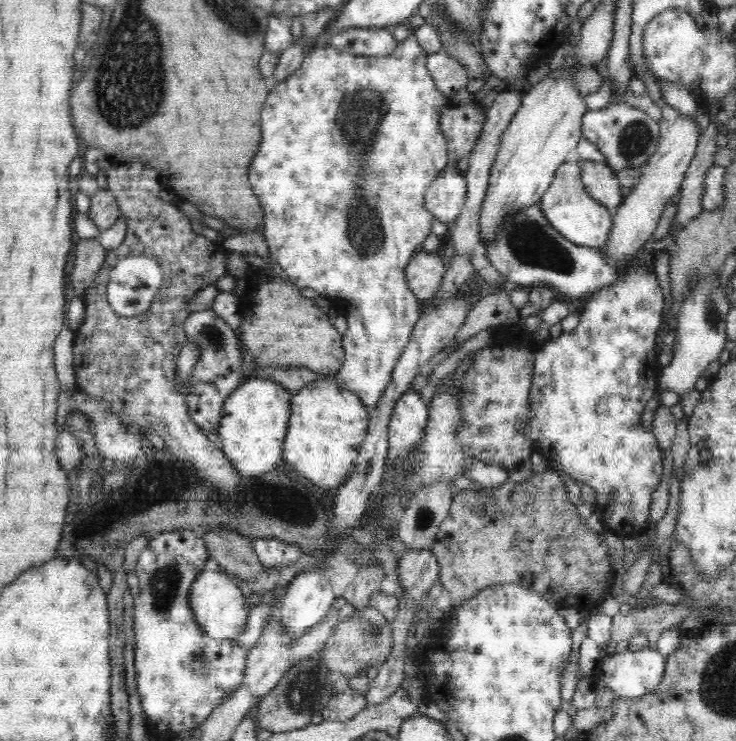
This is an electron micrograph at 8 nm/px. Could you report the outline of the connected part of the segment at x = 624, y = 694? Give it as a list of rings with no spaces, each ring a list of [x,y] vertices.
[[[646,647],[642,650],[630,650],[623,653],[615,653],[601,661],[593,675],[596,678],[597,688],[611,690],[617,698],[629,701],[638,697],[643,697],[652,692],[664,674],[665,655],[657,647]]]

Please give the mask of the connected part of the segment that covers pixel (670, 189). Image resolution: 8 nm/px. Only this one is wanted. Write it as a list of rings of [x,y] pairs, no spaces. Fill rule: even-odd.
[[[642,72],[638,77],[646,85],[646,89],[648,89],[647,95],[662,109],[662,118],[659,122],[660,140],[658,148],[656,148],[656,154],[640,167],[638,182],[622,198],[622,204],[613,213],[610,236],[599,247],[599,249],[605,248],[607,250],[606,257],[618,261],[632,258],[640,248],[644,248],[646,242],[654,234],[662,210],[669,203],[670,198],[678,194],[681,188],[687,168],[696,154],[701,135],[700,127],[698,127],[694,117],[680,115],[674,107],[670,107],[665,102],[661,89],[656,85],[654,77],[646,74],[646,72]]]

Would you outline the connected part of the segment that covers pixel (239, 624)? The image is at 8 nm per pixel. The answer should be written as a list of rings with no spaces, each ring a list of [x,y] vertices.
[[[204,569],[198,574],[198,578],[192,582],[192,588],[190,588],[190,607],[196,615],[202,631],[211,639],[215,639],[221,646],[226,646],[242,634],[246,620],[250,616],[246,597],[234,584],[232,576],[222,570],[208,571]]]

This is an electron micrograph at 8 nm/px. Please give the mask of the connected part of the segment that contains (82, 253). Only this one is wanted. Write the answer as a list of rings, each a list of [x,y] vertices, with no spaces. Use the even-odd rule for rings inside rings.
[[[96,237],[80,239],[74,251],[74,266],[69,278],[74,296],[82,297],[86,294],[106,258],[107,252],[97,243]]]

